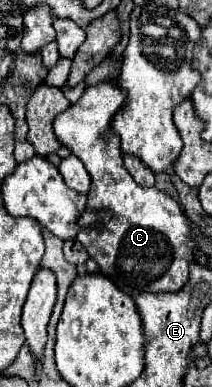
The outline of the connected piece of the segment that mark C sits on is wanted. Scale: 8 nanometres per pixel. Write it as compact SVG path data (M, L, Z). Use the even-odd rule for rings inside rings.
M101 82L97 86L85 88L85 94L81 96L81 100L77 104L73 104L71 108L67 108L65 114L59 114L59 118L55 118L55 122L53 122L55 136L59 138L59 142L65 144L67 148L71 148L71 152L85 164L87 172L91 174L91 190L87 194L87 210L77 220L77 226L85 228L85 230L77 232L77 240L85 246L89 256L99 264L99 270L105 276L109 276L113 280L113 284L119 290L123 290L125 294L135 298L143 292L169 292L169 290L175 292L179 288L183 288L183 284L187 282L187 278L189 278L187 264L193 260L191 252L193 252L195 244L191 242L189 222L183 216L177 200L173 196L169 196L165 190L159 190L155 186L143 188L143 186L135 184L131 174L123 168L119 138L107 138L107 142L103 142L99 138L99 134L103 130L107 130L107 122L111 122L111 114L115 114L115 110L119 110L121 104L123 104L123 94L119 94L119 88L115 84Z

